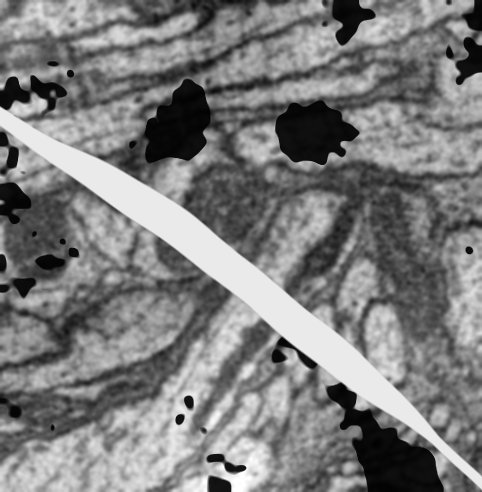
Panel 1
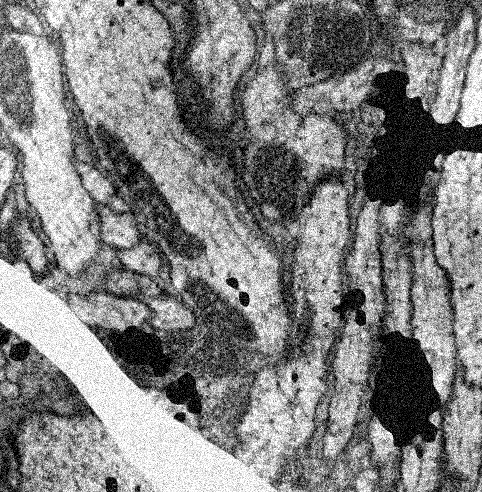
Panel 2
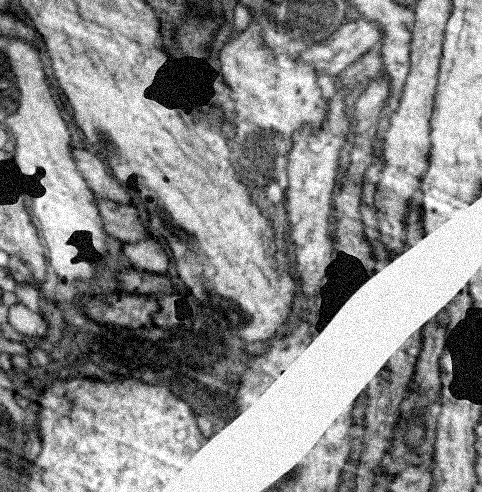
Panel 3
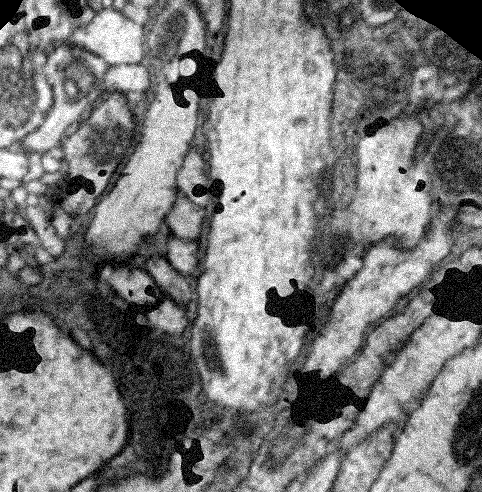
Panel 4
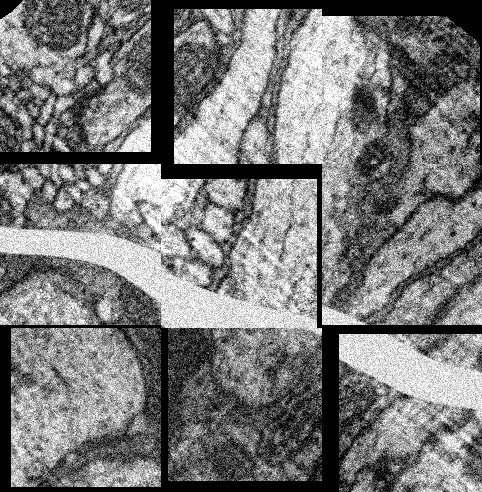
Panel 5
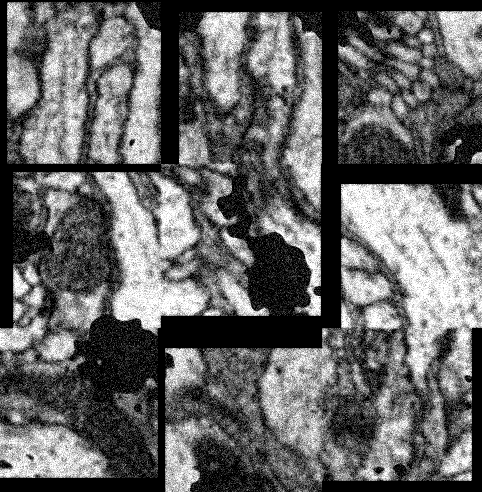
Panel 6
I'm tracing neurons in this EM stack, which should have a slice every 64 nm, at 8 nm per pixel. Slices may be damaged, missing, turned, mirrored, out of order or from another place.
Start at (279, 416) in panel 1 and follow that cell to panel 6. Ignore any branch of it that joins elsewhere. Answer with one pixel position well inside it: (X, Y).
(362, 289)

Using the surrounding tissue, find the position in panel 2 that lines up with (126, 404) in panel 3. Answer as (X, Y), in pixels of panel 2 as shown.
(105, 456)

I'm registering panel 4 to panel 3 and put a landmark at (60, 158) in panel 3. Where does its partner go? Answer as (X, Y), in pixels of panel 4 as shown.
(171, 134)

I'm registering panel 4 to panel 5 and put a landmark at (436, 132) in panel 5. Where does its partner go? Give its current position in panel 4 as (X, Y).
(388, 146)

